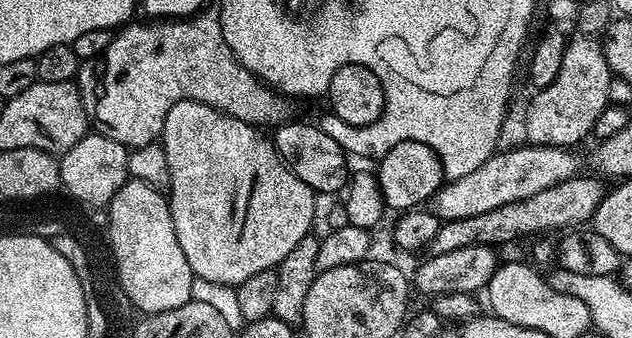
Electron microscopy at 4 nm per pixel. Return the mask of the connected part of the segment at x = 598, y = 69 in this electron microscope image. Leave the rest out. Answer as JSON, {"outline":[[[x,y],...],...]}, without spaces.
{"outline":[[[570,38],[565,45],[563,53],[563,66],[559,69],[559,77],[551,81],[551,85],[540,88],[537,96],[529,103],[529,112],[525,115],[525,135],[534,147],[567,147],[576,148],[576,143],[581,143],[585,138],[593,135],[595,121],[599,121],[599,115],[603,109],[610,106],[609,90],[615,76],[607,65],[605,48],[600,42],[593,39]]]}

